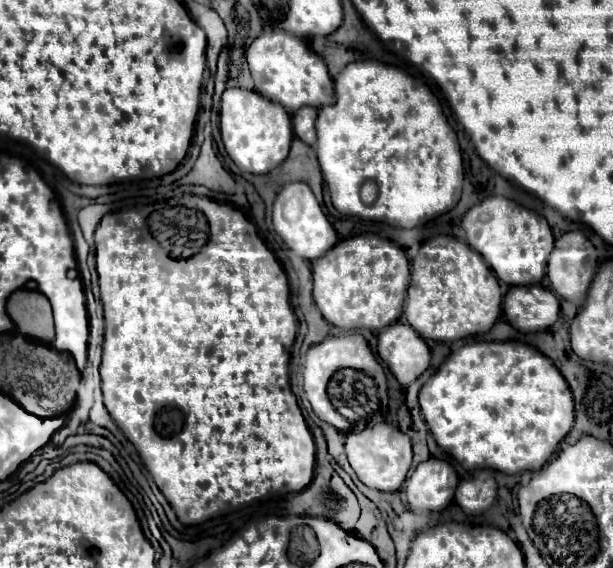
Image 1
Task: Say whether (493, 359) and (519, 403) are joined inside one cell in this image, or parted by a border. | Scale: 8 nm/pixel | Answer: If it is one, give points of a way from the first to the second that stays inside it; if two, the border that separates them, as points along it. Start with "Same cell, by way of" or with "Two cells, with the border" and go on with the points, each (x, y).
Same cell, by way of (493, 391), (516, 395)

